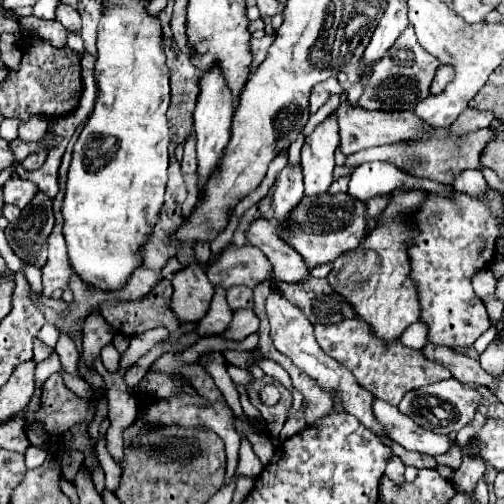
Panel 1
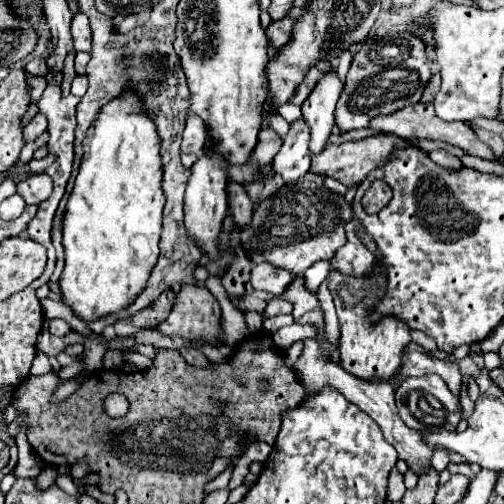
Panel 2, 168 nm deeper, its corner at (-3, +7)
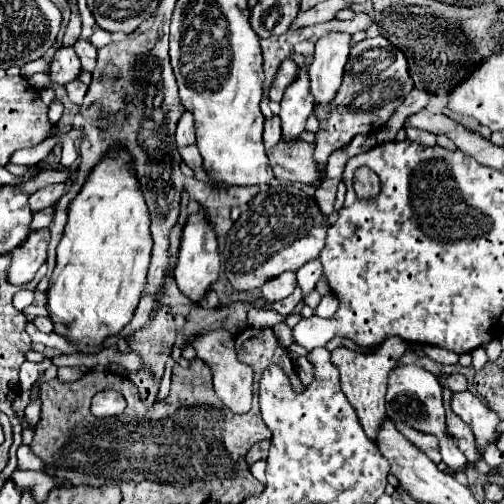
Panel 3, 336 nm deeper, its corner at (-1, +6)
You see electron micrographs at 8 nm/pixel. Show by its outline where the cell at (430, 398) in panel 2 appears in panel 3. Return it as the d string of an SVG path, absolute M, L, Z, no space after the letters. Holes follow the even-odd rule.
M395 366L395 370L389 374L389 386L387 386L387 416L393 418L395 422L403 422L415 430L437 436L443 462L453 472L461 472L465 468L467 458L463 458L463 452L455 446L455 440L447 434L445 408L441 400L441 384L431 372L419 366Z

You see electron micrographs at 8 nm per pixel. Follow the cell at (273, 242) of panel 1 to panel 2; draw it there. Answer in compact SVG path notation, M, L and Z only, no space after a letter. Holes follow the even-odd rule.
M229 179L229 215L239 225L245 225L253 215L253 203L247 197L245 189L231 179Z

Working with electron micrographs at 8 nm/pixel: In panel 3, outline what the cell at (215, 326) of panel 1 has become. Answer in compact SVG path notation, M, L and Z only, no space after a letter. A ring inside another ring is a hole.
M274 115L273 118L265 120L263 132L263 142L265 142L265 150L273 150L279 140L282 139L281 121L278 115Z

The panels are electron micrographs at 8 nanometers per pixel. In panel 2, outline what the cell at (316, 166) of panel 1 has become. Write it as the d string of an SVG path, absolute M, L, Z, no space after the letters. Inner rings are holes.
M331 69L329 73L325 73L325 77L321 77L313 93L303 103L303 117L311 127L311 153L319 153L327 145L327 139L335 125L333 111L341 91L343 81L337 77L337 71Z

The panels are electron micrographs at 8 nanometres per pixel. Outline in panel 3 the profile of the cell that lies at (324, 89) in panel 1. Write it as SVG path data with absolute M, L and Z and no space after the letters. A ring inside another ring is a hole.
M285 60L277 72L277 78L275 78L271 90L269 90L269 98L275 102L281 102L287 86L291 86L291 82L295 82L299 78L299 72L301 72L301 68L293 60Z

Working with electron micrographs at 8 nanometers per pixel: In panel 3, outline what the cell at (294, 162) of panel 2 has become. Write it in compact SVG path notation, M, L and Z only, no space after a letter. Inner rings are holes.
M301 68L299 78L285 90L281 100L281 126L285 142L299 142L301 134L305 134L307 118L313 112L313 98L307 86L307 68Z

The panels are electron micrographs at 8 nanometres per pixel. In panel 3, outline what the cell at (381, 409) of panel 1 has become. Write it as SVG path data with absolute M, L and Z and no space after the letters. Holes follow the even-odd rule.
M469 390L459 392L459 394L455 394L451 408L473 430L475 448L477 448L479 456L485 454L489 444L497 444L497 440L499 440L497 426L501 424L501 418L497 416L495 410L491 410L485 402L481 402L479 396L471 394Z

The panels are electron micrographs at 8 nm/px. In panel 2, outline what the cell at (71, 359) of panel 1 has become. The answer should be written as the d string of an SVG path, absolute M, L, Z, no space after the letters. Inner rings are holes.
M49 319L47 321L47 329L49 329L49 333L53 333L57 337L63 337L63 335L67 335L71 331L67 321L63 321L63 319Z

